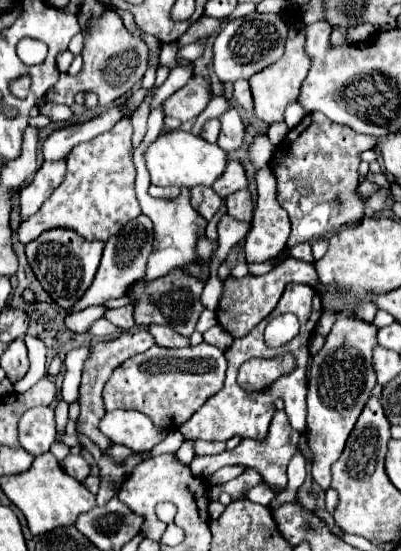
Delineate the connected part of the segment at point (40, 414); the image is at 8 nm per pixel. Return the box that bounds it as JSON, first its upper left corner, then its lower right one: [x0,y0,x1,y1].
[19,406,55,456]

